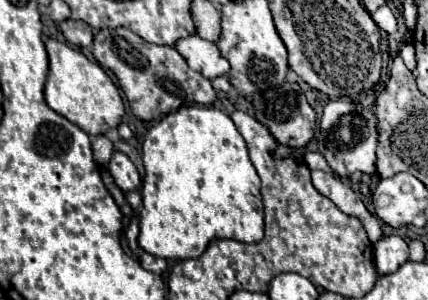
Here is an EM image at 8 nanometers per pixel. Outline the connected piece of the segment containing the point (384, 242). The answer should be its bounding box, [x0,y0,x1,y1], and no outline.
[374,235,408,275]

